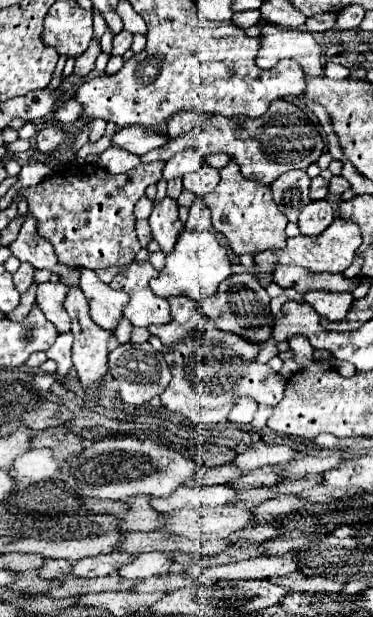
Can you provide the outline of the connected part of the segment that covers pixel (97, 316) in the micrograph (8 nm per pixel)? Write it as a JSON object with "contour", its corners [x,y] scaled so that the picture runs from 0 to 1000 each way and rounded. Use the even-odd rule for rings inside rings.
{"contour":[[[220,436],[214,442],[220,442],[214,468],[236,485],[247,520],[263,530],[306,540],[306,533],[316,530],[316,520],[327,517],[332,494],[343,491],[343,478],[327,472],[306,472],[295,462],[273,459],[247,436]]]}

